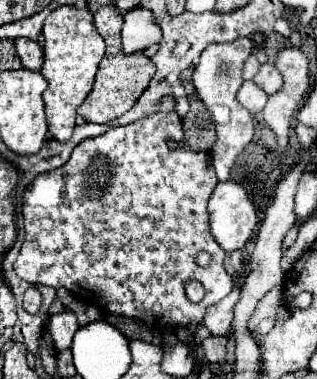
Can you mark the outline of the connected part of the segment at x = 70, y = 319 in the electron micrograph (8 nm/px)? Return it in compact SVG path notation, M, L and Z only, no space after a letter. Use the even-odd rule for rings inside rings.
M62 311L58 315L52 315L48 329L50 329L50 337L54 341L54 347L58 351L68 349L72 345L72 337L78 331L78 327L80 327L78 319L72 311Z

